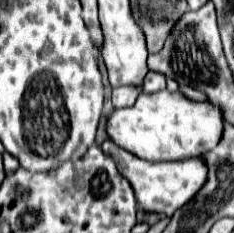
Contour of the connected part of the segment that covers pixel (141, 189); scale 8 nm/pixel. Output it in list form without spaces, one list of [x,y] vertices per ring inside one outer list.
[[[105,138],[101,148],[105,150],[105,154],[115,158],[119,172],[133,184],[137,204],[145,212],[173,214],[177,208],[187,204],[201,190],[201,186],[205,186],[207,168],[205,168],[205,160],[201,158],[189,158],[189,160],[177,160],[177,162],[145,162],[135,154],[121,150],[109,138]]]

